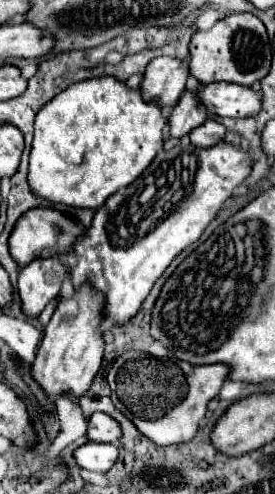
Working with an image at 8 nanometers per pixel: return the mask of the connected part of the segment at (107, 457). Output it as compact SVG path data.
M92 443L78 447L74 457L82 469L88 471L108 471L118 459L118 447L114 443Z

